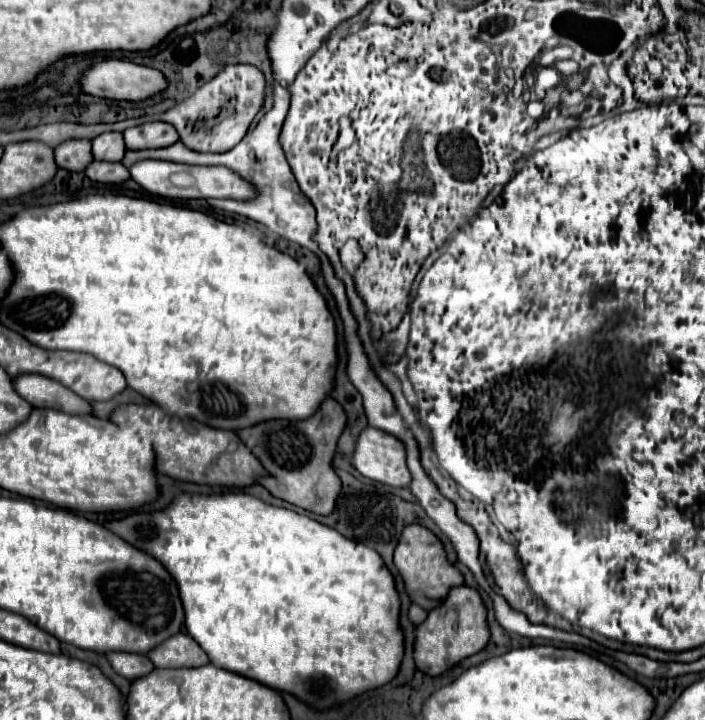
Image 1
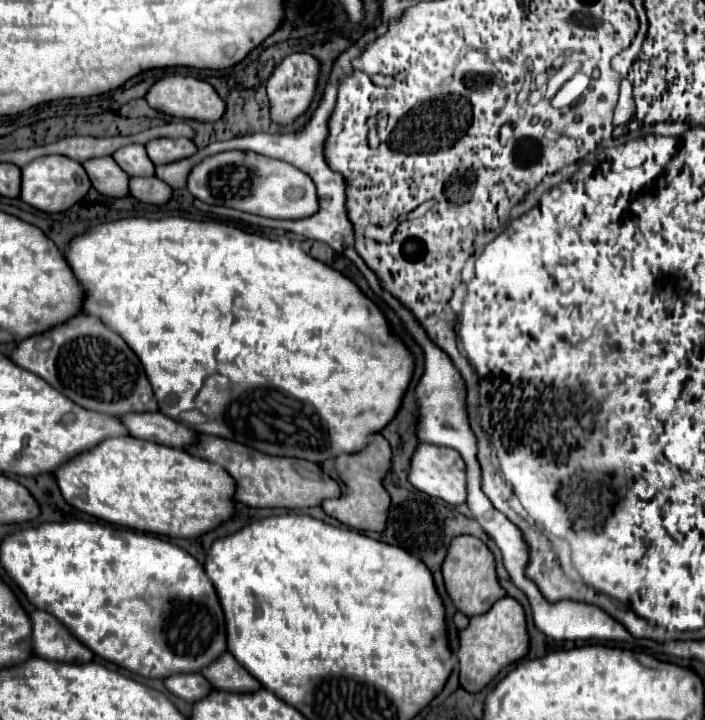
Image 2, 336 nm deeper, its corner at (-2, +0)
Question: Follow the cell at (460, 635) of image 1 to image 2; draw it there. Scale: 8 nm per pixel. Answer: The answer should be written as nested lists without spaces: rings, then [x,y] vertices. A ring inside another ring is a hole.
[[[504,597],[494,607],[478,617],[470,619],[470,625],[460,631],[460,685],[470,691],[482,691],[504,667],[526,657],[530,651],[530,635],[526,625],[524,607],[512,599]]]

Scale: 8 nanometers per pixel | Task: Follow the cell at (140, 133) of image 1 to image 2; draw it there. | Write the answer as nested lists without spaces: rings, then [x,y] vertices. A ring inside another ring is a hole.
[[[154,139],[146,145],[148,157],[156,163],[174,163],[178,159],[184,157],[192,157],[194,151],[198,151],[198,147],[192,143],[192,139]]]

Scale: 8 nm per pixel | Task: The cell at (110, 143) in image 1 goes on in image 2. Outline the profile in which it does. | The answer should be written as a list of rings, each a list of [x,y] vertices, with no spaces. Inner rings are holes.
[[[128,145],[114,153],[114,161],[130,175],[130,177],[152,177],[154,163],[146,155],[144,145]]]

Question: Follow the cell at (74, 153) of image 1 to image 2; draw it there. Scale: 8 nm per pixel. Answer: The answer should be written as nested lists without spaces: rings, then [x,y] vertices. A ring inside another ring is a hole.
[[[112,157],[90,159],[84,163],[84,169],[92,181],[92,187],[106,197],[128,197],[130,195],[130,175],[126,175]]]

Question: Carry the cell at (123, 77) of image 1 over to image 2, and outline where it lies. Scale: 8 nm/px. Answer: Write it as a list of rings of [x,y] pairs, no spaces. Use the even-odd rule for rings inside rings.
[[[170,75],[154,83],[146,95],[146,101],[152,109],[162,111],[166,115],[172,115],[178,119],[204,121],[204,123],[214,123],[222,119],[226,111],[226,103],[220,99],[220,95],[214,91],[212,85],[208,85],[206,81],[200,81],[194,77],[182,77],[182,75]]]

